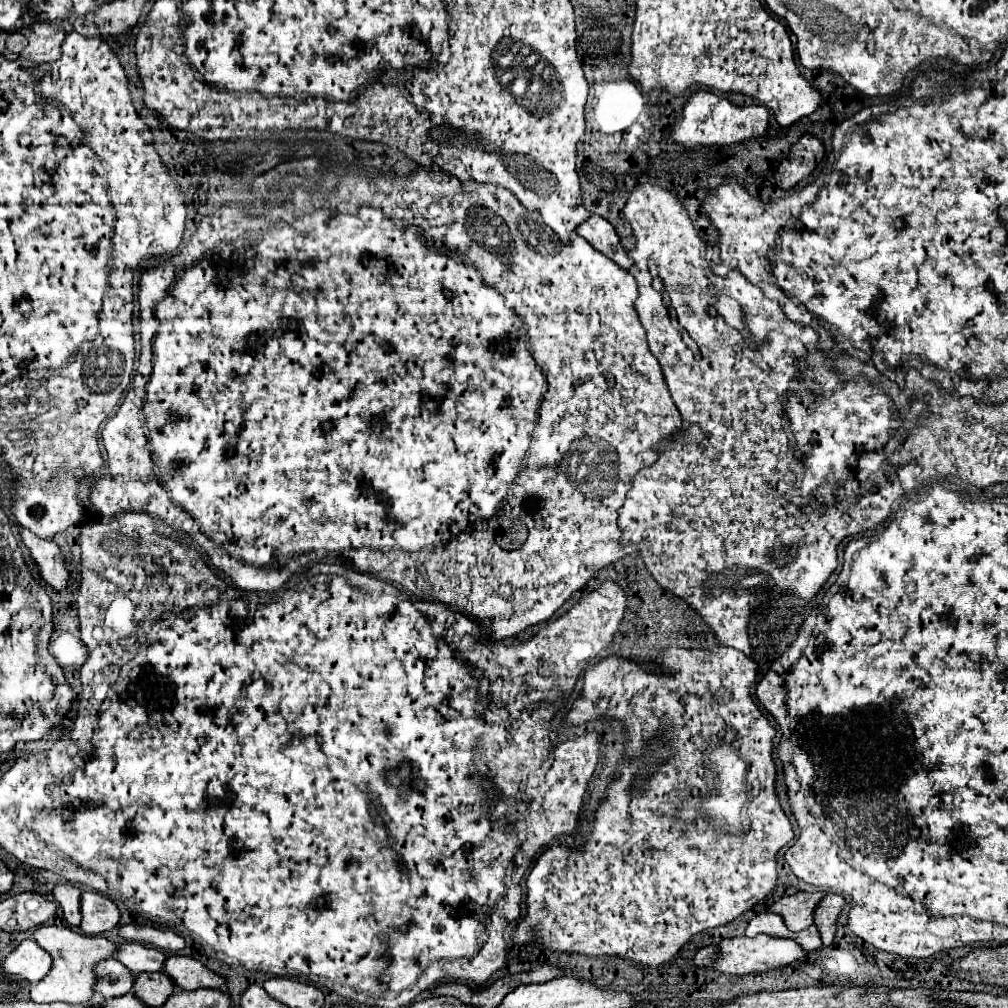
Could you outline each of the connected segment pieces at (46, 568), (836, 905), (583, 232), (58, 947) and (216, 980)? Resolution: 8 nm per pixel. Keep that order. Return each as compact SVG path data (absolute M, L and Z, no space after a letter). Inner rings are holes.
M21 528L19 534L21 534L23 544L31 550L31 556L33 556L35 564L39 566L43 580L49 586L53 586L57 592L63 592L69 582L69 570L63 560L61 548L53 540L41 538L27 528Z
M825 894L821 898L821 902L817 904L817 908L815 908L813 922L815 922L815 926L821 932L823 946L829 946L833 942L833 936L837 932L837 918L839 918L839 912L841 912L843 904L845 904L843 896L839 896L839 894Z
M591 216L581 226L577 226L575 232L581 238L585 238L595 250L599 250L607 258L611 258L613 262L617 262L617 264L621 264L625 268L629 268L633 264L633 262L629 262L627 252L619 244L619 236L615 234L615 228L605 218Z
M41 926L35 930L33 938L39 946L53 954L53 970L31 988L33 1002L87 1002L95 994L95 966L117 954L117 946L103 936L87 936L73 932L67 926Z
M169 956L167 964L165 964L165 972L183 990L221 988L227 982L223 976L209 970L201 960L195 960L189 956Z

